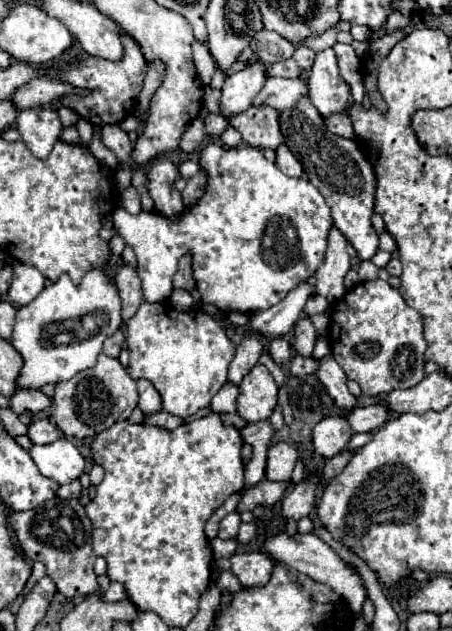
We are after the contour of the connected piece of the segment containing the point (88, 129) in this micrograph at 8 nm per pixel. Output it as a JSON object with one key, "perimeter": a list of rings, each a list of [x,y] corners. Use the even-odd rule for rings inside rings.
{"perimeter":[[[80,118],[80,120],[76,122],[76,128],[78,128],[78,132],[80,132],[80,138],[82,138],[82,142],[80,142],[80,144],[88,146],[88,144],[90,144],[90,138],[92,138],[92,124],[90,124],[88,120]]]}

